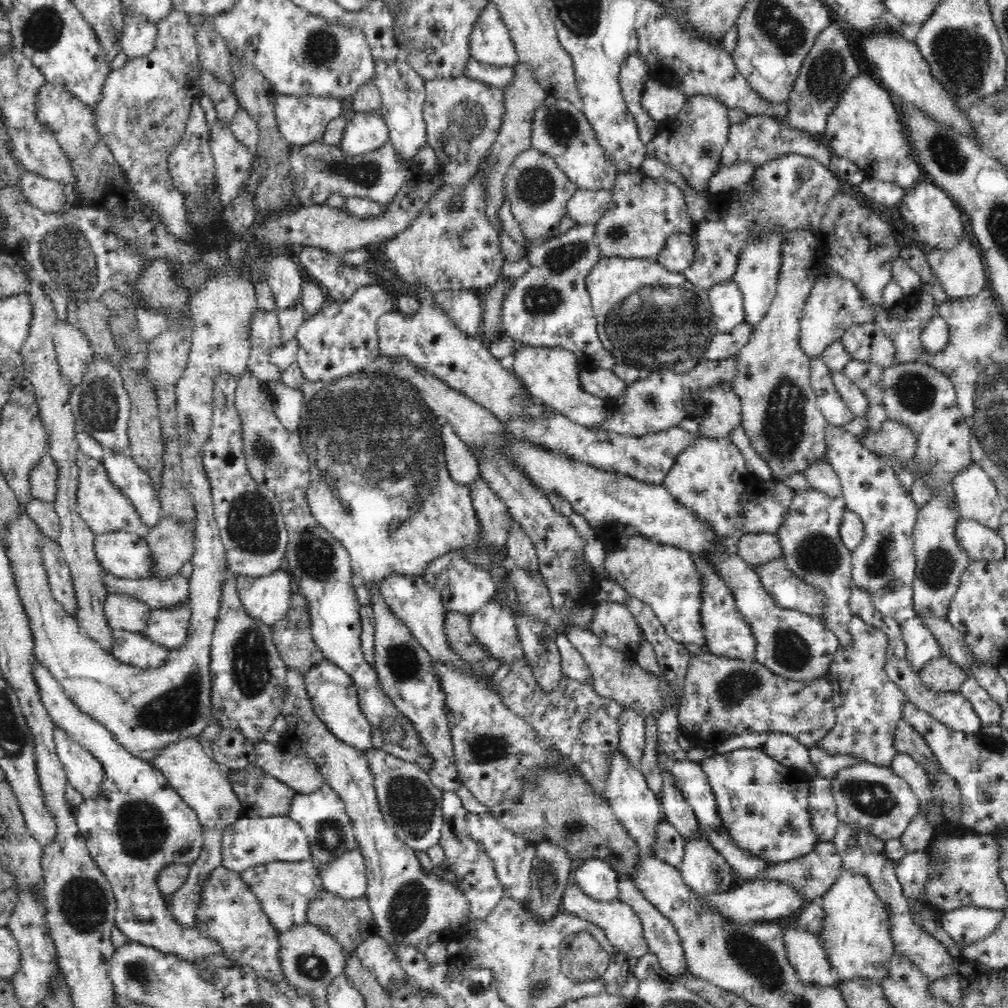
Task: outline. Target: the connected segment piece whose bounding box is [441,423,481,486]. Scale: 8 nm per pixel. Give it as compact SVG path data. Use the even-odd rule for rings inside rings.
M450 423L441 426L446 466L449 475L462 485L470 485L481 476L479 461L469 446L452 429Z

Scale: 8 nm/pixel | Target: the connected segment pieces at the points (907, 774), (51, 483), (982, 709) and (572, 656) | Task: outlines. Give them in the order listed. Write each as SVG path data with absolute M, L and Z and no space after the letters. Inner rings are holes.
M897 752L890 767L910 785L912 792L918 797L921 810L928 810L934 802L934 795L932 795L930 780L928 780L928 774L923 766L909 754Z
M48 453L34 465L29 474L30 489L34 499L54 503L58 492L58 471L58 465Z
M968 677L960 685L959 692L970 701L970 704L980 717L982 725L990 726L999 724L1002 712L1001 706L974 678Z
M561 631L556 635L556 644L561 656L563 676L577 680L582 684L593 682L590 667L587 666L579 650L574 648L569 639Z

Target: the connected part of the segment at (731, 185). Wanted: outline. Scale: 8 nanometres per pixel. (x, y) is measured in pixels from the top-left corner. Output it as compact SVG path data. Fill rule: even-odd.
M742 161L740 164L734 163L727 167L720 167L716 174L710 178L709 192L718 194L746 185L754 174L755 168L752 163Z

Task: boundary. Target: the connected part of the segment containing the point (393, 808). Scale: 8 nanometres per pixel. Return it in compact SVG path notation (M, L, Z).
M377 748L367 749L364 754L374 777L379 807L388 828L414 851L427 851L439 844L443 825L443 792L434 786L428 773L414 762L402 760Z

